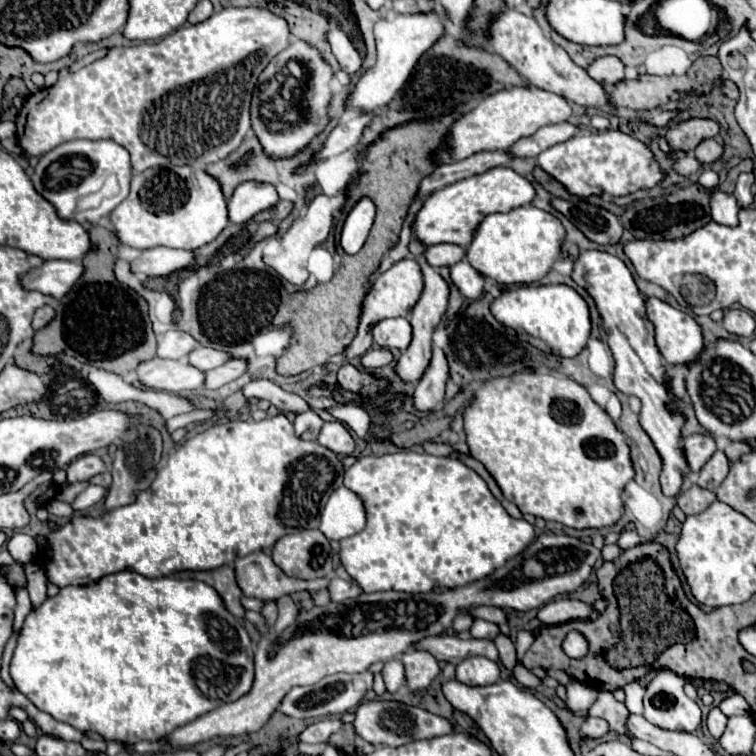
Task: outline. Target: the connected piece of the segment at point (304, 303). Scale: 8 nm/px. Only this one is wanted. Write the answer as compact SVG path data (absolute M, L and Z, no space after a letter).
M447 115L435 123L415 123L415 121L405 123L385 131L381 139L367 149L361 177L351 187L345 205L351 209L361 197L369 197L377 207L373 229L359 253L341 257L341 265L329 283L317 285L311 291L293 293L293 301L289 301L289 321L281 321L281 313L273 317L273 327L293 329L289 345L275 365L275 371L279 375L291 377L309 371L313 367L321 367L327 363L331 355L341 353L353 341L359 325L361 301L369 285L369 275L379 267L381 257L397 243L401 225L405 221L413 197L417 195L421 179L435 169L435 163L431 161L431 153L439 147L441 139L445 137L453 121L455 115Z

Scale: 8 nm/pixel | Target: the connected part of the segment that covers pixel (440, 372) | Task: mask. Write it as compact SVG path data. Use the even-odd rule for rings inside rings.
M433 349L433 359L423 375L423 379L417 383L413 393L413 407L417 411L433 411L443 403L445 393L445 381L449 379L449 365L441 349Z

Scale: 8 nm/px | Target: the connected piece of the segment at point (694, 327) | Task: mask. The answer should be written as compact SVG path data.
M657 297L645 299L645 313L655 327L655 343L665 363L687 365L699 357L705 343L701 327L689 313Z

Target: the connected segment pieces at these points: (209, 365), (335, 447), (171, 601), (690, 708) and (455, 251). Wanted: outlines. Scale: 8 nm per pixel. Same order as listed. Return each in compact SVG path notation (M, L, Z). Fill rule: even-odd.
M197 347L187 355L189 365L205 371L211 371L219 365L223 365L225 361L229 361L229 355L225 351L217 351L217 349L209 349L209 347Z
M327 421L321 429L321 435L317 439L323 447L331 449L337 455L351 455L355 449L355 443L349 435L349 431L345 429L343 423L339 421Z
M119 571L115 575L103 577L97 585L87 587L63 587L55 597L49 597L39 609L31 611L25 619L25 625L21 629L13 659L11 659L11 679L15 687L41 711L49 713L57 721L69 723L71 727L79 731L93 731L105 739L113 741L125 741L125 743L137 743L137 741L157 741L159 737L171 733L173 729L187 725L189 721L195 721L197 717L217 709L219 703L225 701L237 701L249 689L253 687L253 649L251 639L247 635L245 625L235 619L225 607L219 597L219 593L205 585L203 581L193 579L177 579L175 577L159 577L149 579L135 571Z
M669 669L659 671L645 687L645 719L661 729L695 731L701 725L701 709L683 691L685 679Z
M429 245L425 247L425 259L431 267L451 267L465 257L465 249L459 245Z

